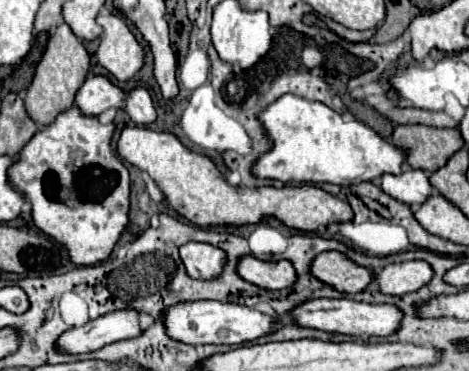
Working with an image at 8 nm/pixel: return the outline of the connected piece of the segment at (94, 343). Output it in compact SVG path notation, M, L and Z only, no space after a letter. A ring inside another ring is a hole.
M132 307L106 313L94 321L88 321L82 327L66 331L58 339L58 349L64 353L78 355L78 353L96 351L114 341L138 337L142 335L140 315L142 311L136 311Z

